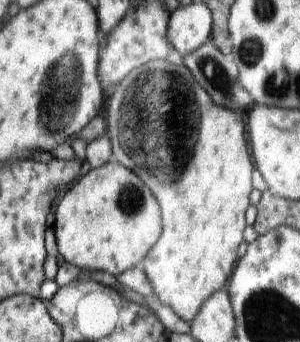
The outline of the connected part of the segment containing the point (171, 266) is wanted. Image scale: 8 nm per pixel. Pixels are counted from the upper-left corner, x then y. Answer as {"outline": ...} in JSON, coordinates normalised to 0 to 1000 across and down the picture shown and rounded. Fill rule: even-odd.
{"outline":[[[527,173],[440,213],[447,219],[427,219],[413,243],[393,246],[360,295],[360,325],[347,339],[357,365],[350,395],[363,401],[390,474],[480,523],[480,535],[520,558],[520,582],[547,594],[547,699],[507,722],[507,746],[480,754],[467,778],[513,842],[520,874],[613,939],[637,942],[680,880],[773,810],[780,763],[793,751],[787,722],[807,711],[807,670],[820,664],[813,617],[840,558],[833,518],[847,477],[820,436],[813,371],[793,336],[720,307],[610,187]],[[593,406],[620,406],[620,430],[640,436],[647,465],[660,471],[593,471]]]}

